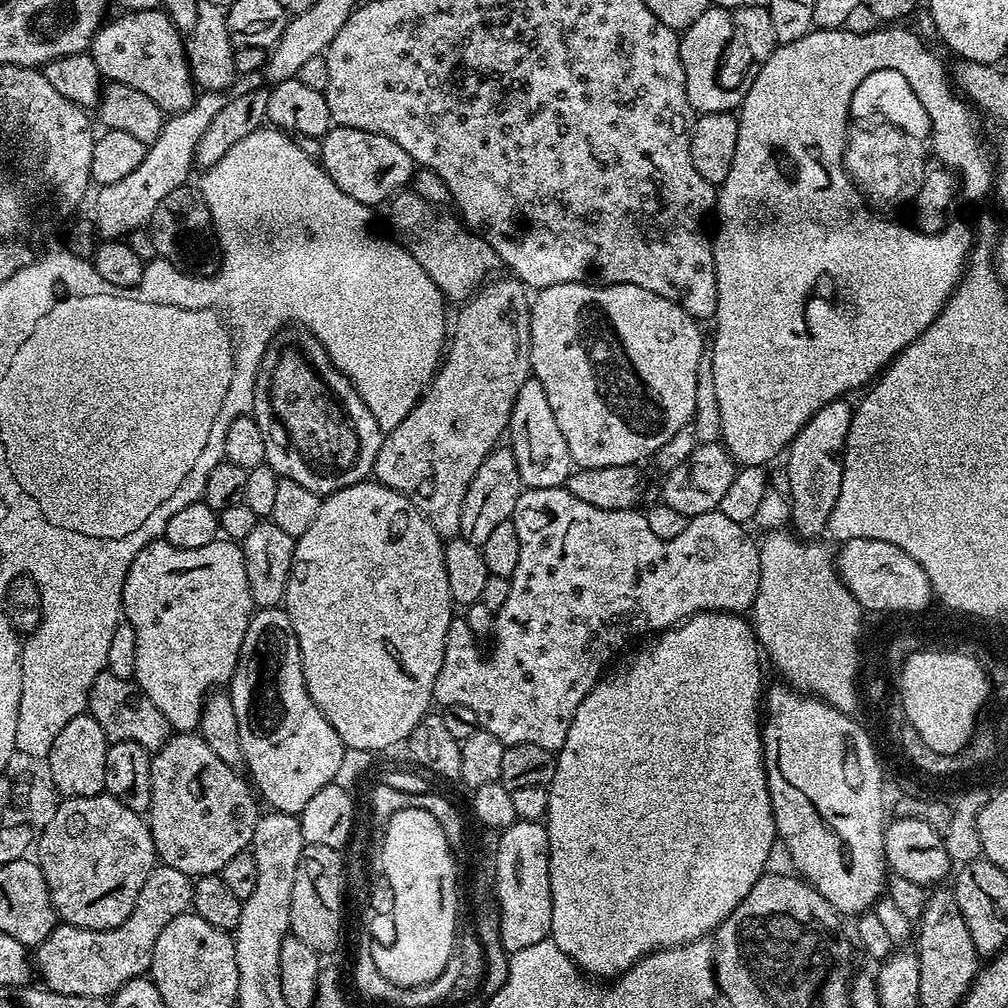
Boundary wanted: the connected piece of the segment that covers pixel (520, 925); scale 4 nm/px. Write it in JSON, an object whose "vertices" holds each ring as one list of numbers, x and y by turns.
{"vertices":[[517,820,499,833,497,862,494,879,496,900,500,906,502,946,509,954,524,952,526,946,549,939,552,930,552,895,548,869,548,830,539,820]]}

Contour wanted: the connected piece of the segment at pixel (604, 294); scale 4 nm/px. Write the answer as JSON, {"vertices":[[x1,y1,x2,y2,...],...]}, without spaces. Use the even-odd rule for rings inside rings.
{"vertices":[[581,282,578,284,559,284,539,289,530,304,530,358,532,359,532,376,542,382,550,410,554,410,554,419,570,446,572,462,576,468,601,468,602,466,639,465,640,460,655,457,657,450,673,438,687,424,692,423,694,414,694,394,698,394,698,366,706,356,706,338,700,333,701,325,682,306,633,284,597,284]]}

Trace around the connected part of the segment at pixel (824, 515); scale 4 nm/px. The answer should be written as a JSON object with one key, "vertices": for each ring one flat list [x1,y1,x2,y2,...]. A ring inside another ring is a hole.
{"vertices":[[847,399,832,400,826,406,822,406,802,426,795,440,788,445,788,490,787,495,791,500,791,519,796,522,795,535,801,538,820,538,825,535,828,526,828,513,834,510,836,490,842,486,842,474,844,473,844,450,846,447,846,434,852,425,853,405,847,404]]}

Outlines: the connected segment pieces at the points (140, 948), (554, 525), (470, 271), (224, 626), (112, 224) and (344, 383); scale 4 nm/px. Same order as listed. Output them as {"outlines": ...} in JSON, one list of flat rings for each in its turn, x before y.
{"outlines":[[[160,864,152,869,150,878,142,885,138,894,138,902,134,902,134,910,130,910,130,918,122,922,122,926,110,930,86,930,73,924,57,923,56,929,35,945,34,964,43,987,58,994,78,994,79,996,103,996,110,998,126,982,141,979,152,967,152,951,154,942,158,942,158,934,166,930,169,922,174,922,184,912,192,908,193,877,182,874,182,870,174,870,170,866]],[[561,486,558,488,524,488,514,506,511,520,518,530,520,539,518,566,510,577,512,582,510,598,506,598,506,606,502,606,502,610,495,613,494,616,492,653,489,656,483,656,479,646,476,645,479,644,478,637,470,630,468,623,462,618,454,618,450,622,450,630,446,630,446,654,442,658,442,670,438,670,438,678,434,682,434,700,437,705,466,706,474,710,474,714,478,714,481,729,494,734,494,738,498,738,506,746,509,744,537,744,550,750,553,754,559,752,566,742,566,730,570,730,570,722,574,722,574,714,582,698,590,694,590,690,600,681,600,677,604,675,609,665,629,647,627,644,635,636,645,635,644,637,647,637,649,634,659,634,665,628,675,628,681,620,687,620,688,617,698,612,747,613,753,602,756,601,756,595,760,593,760,550,757,541,755,539,752,541,748,537,749,529,745,525,726,518,726,514,718,510,691,517,686,530,682,530,678,538,663,540,658,538,658,534,654,534,654,530,650,530,650,522,643,511,631,508,602,510,598,506,590,506,590,502,582,502,582,498,574,498,574,494,570,494,567,487]],[[405,190,396,193,390,201,392,207,392,228,400,232,404,220,408,223,408,236,416,240,410,244,412,257,426,270,426,274,438,286,438,290,449,301,463,302,493,275,495,268,501,267,500,257,487,244,483,236,472,230,459,232,454,225,448,224,444,210,438,210,433,201,414,191]],[[162,538,151,540,144,549,138,551,129,566,122,590,122,602,124,603,123,619,130,626,134,626,134,638,138,642,138,658,136,659,136,675,134,677,136,683,144,691,146,698,150,698,150,702,154,702,154,706,158,706,158,710,162,710,162,714,166,714,166,722,170,722,170,726,176,732,196,732,200,727,202,706,209,692,227,685,231,681,232,675,236,673,236,663,240,657,242,642,246,638,246,630,252,621,254,605,250,594,250,582,246,578,243,547,237,541,227,538,211,540,206,546,198,546,198,550,182,550,178,546,170,546]],[[201,91,196,101,186,110,169,115,165,119,162,134,153,144,148,145,146,158,142,158,142,166,131,174,126,174,122,182,103,185,96,196,97,233,104,238,124,238,135,228,143,228,151,221,154,210,158,210,158,202,170,194,170,190,178,190,178,186,189,183,188,175,194,172,196,147,206,134,206,126,210,126,214,114,226,106,229,97,224,92]],[[288,326,269,342,256,376,251,411,266,442,264,459,277,476,292,479,321,498,372,476,382,439,378,422,374,422,374,414,370,414,355,386,332,364,326,349,311,332]]]}

